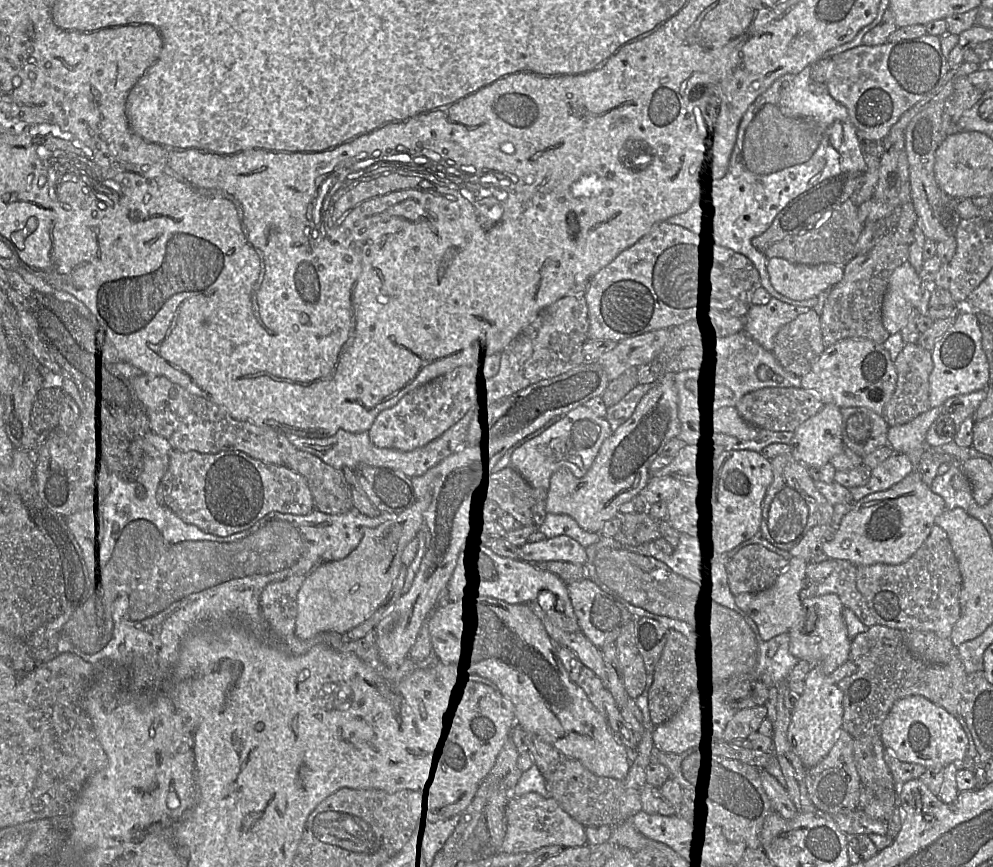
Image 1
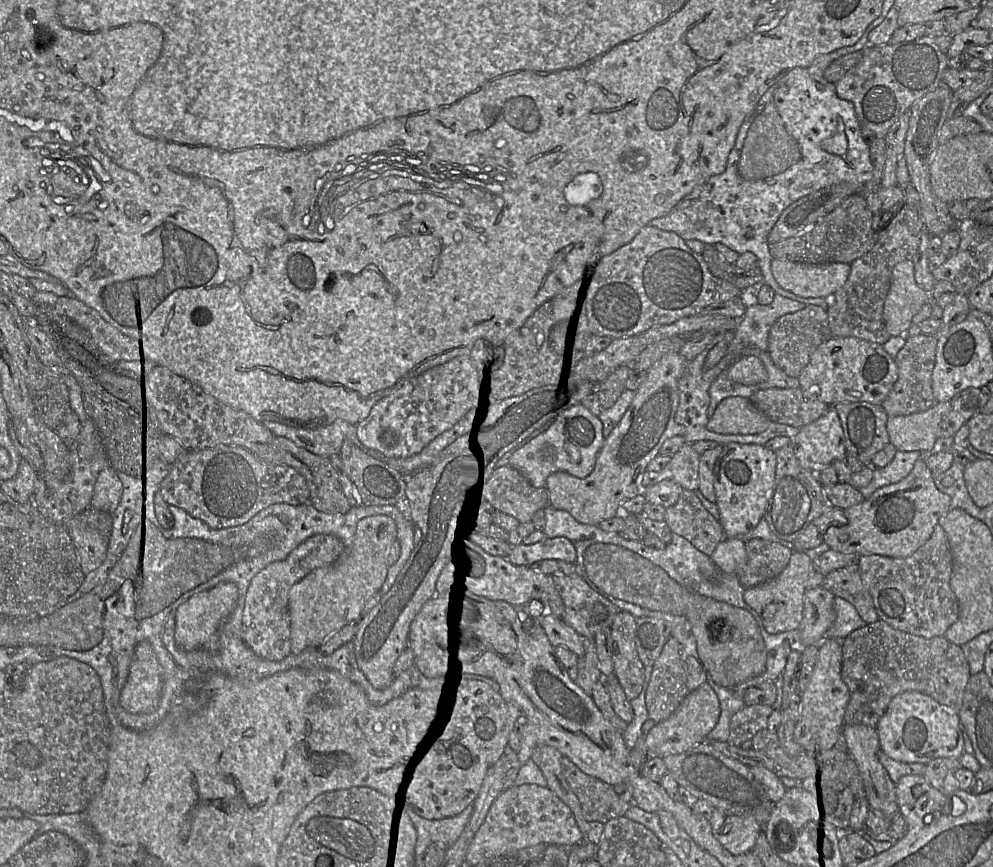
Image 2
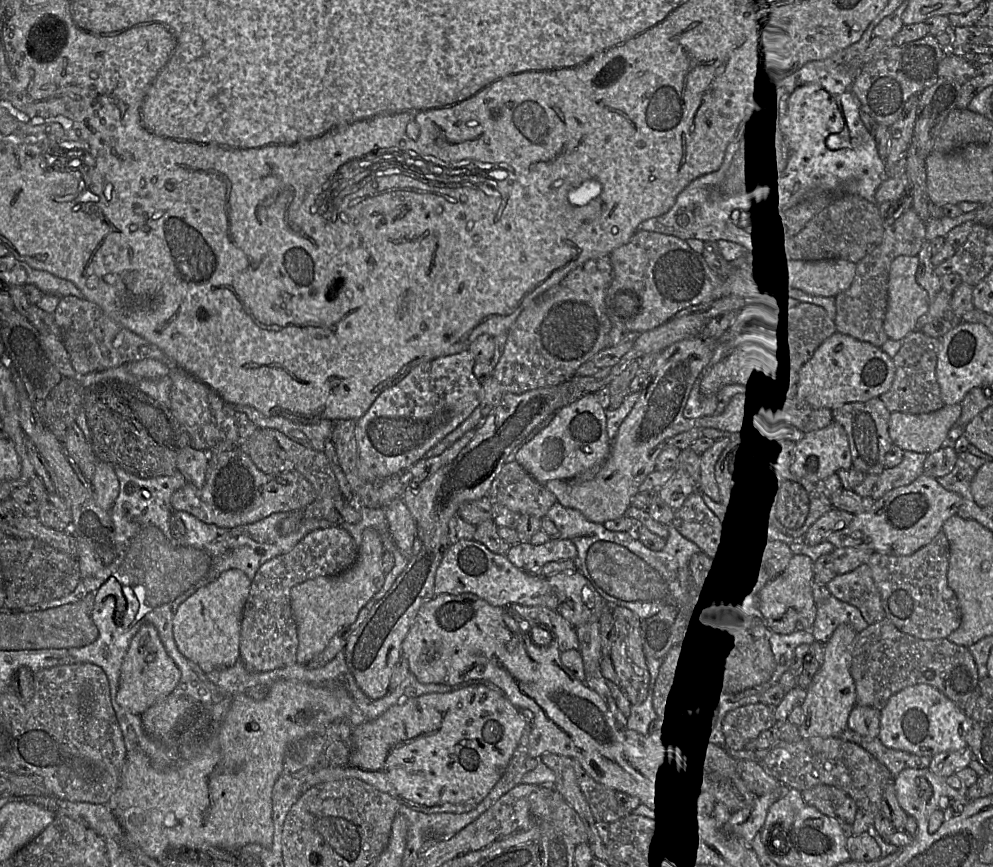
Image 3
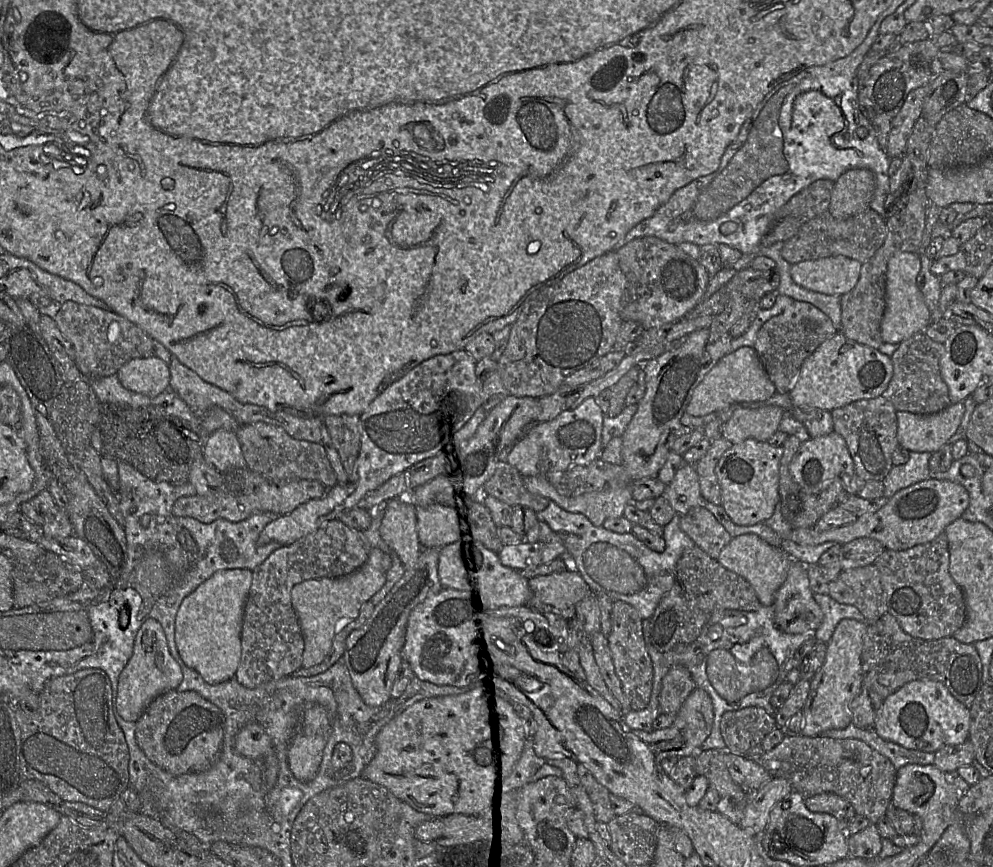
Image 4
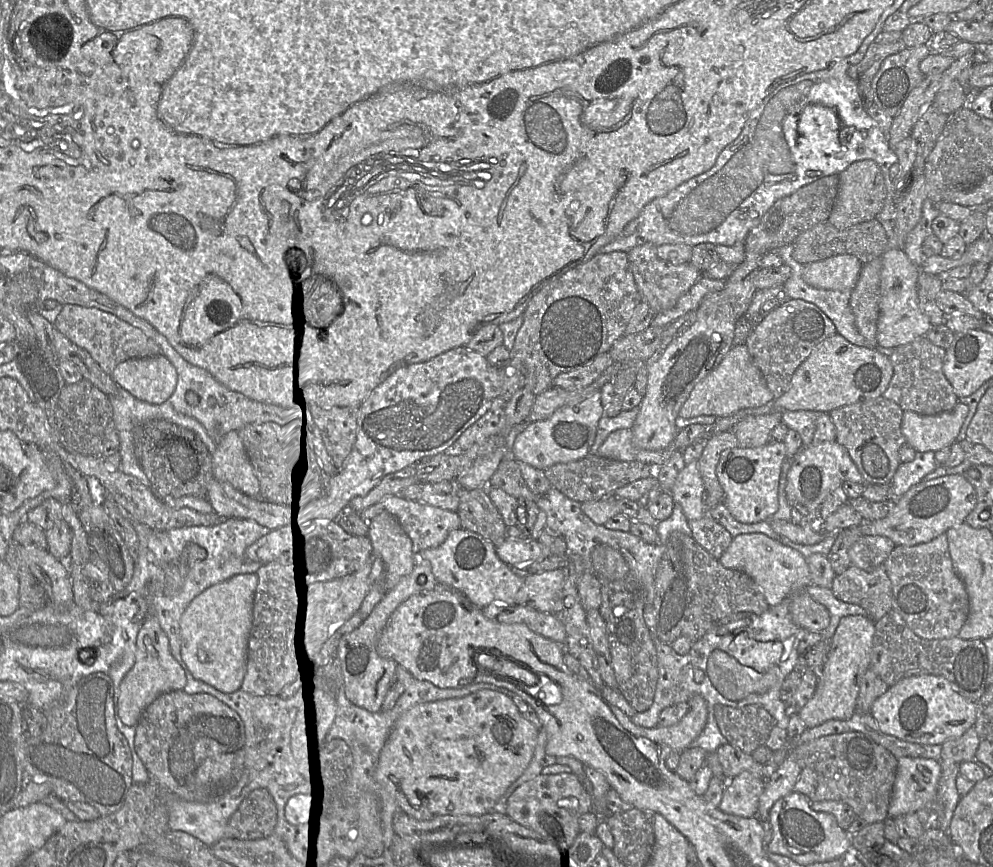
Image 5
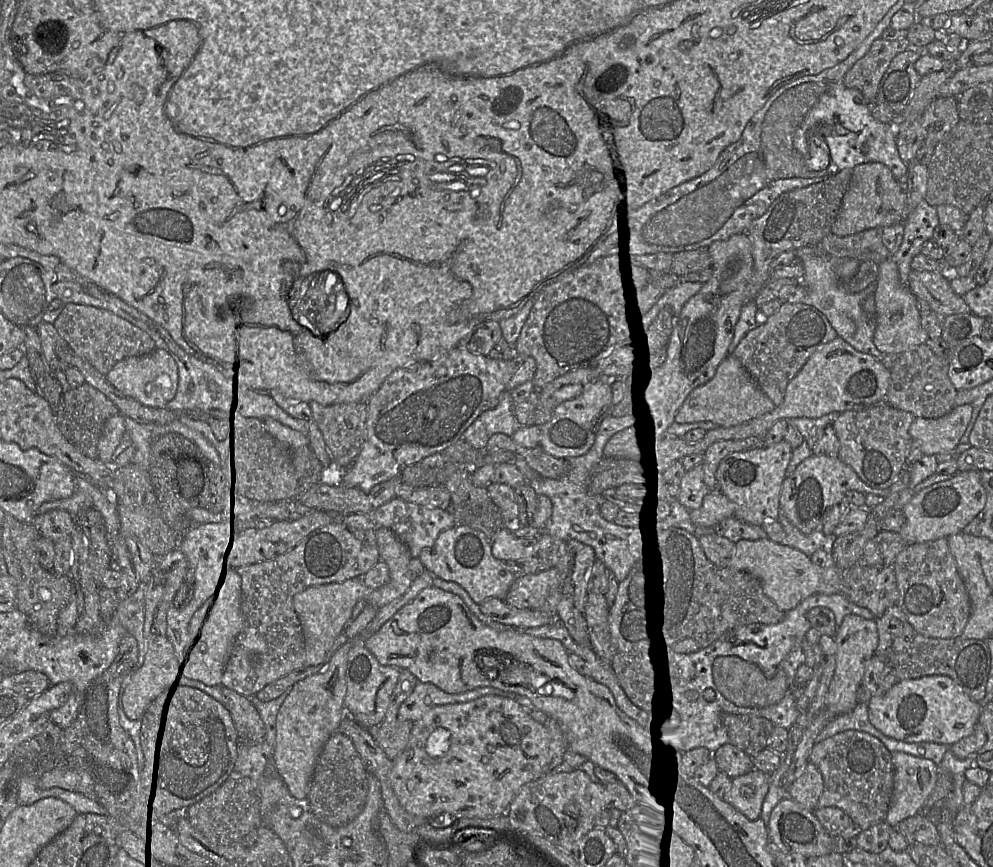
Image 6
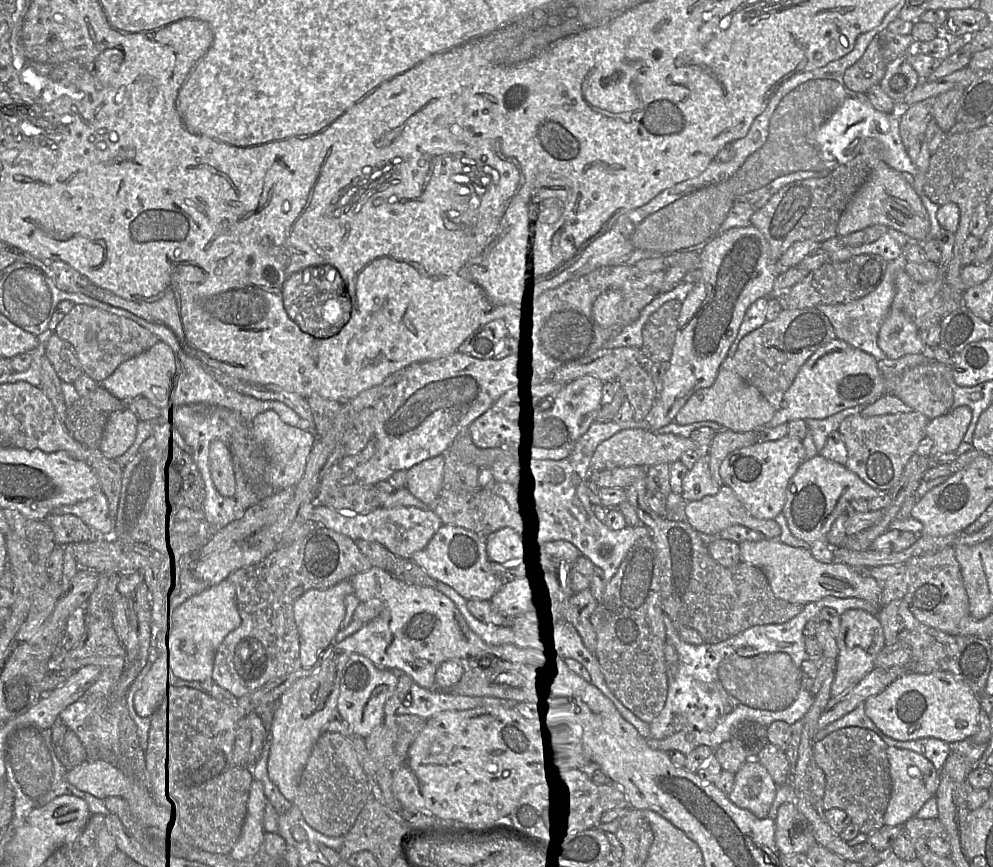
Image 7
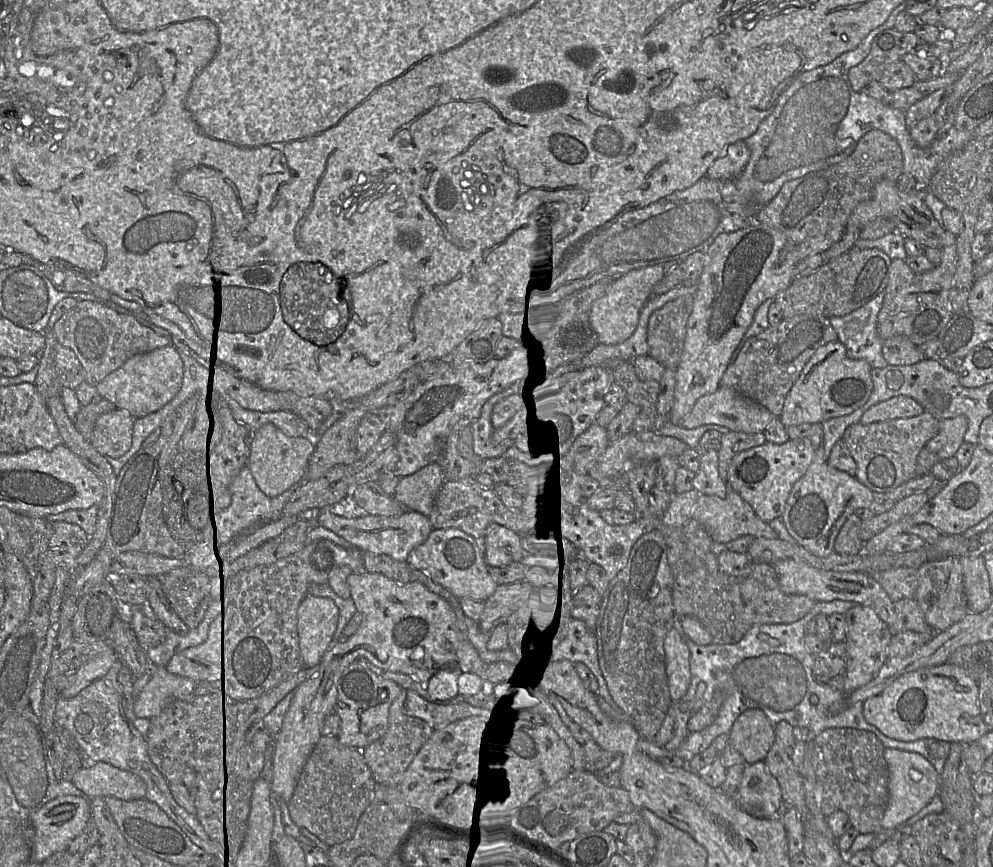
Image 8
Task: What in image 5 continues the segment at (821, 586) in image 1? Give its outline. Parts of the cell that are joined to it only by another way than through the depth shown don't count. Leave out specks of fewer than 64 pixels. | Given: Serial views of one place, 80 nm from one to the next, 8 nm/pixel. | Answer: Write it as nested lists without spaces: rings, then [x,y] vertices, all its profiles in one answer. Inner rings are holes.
[[[850,565],[841,574],[835,575],[831,589],[837,599],[862,607],[866,616],[875,623],[892,610],[892,584],[883,565],[872,571]]]

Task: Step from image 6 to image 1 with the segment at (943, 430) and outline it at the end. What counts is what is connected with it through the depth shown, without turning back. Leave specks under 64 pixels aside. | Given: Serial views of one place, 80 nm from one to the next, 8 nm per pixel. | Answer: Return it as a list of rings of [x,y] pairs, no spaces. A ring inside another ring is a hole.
[[[942,406],[930,408],[928,411],[920,414],[913,420],[902,425],[891,426],[888,428],[888,445],[894,453],[907,454],[909,451],[917,448],[929,448],[926,446],[926,434],[932,423],[942,411]]]

